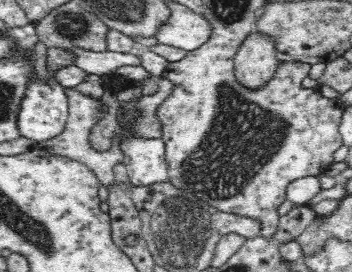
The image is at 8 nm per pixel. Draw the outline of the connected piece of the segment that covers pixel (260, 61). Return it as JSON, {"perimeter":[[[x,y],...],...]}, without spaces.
{"perimeter":[[[256,29],[241,41],[233,61],[235,63],[235,77],[239,79],[241,84],[251,89],[261,87],[268,80],[271,80],[271,77],[277,73],[278,64],[280,63],[277,58],[275,41],[269,35],[256,32]]]}

